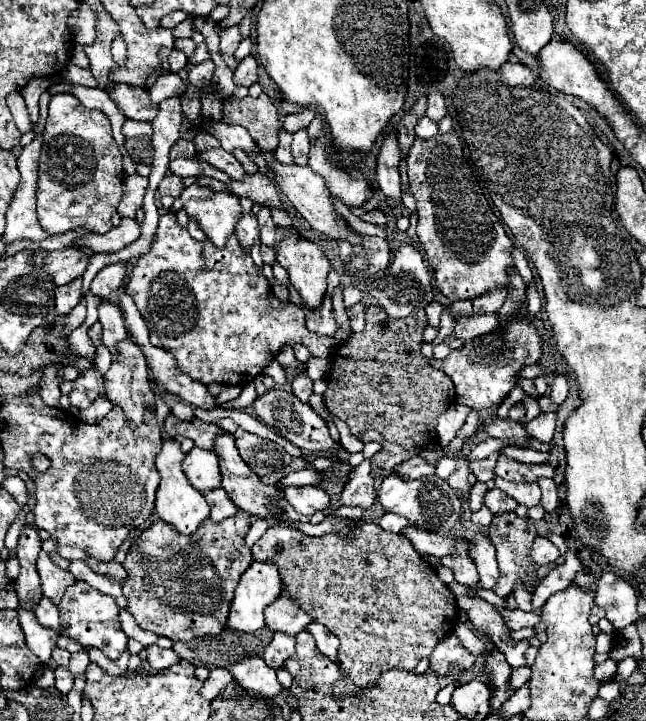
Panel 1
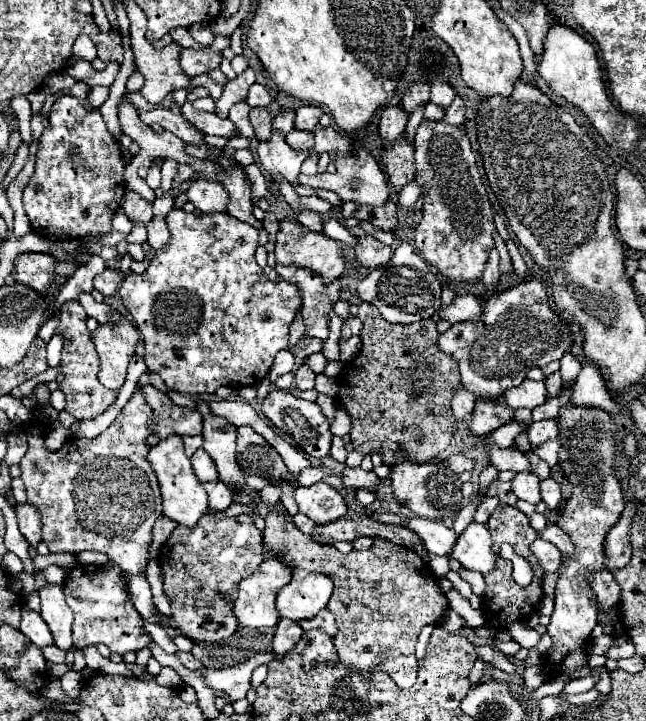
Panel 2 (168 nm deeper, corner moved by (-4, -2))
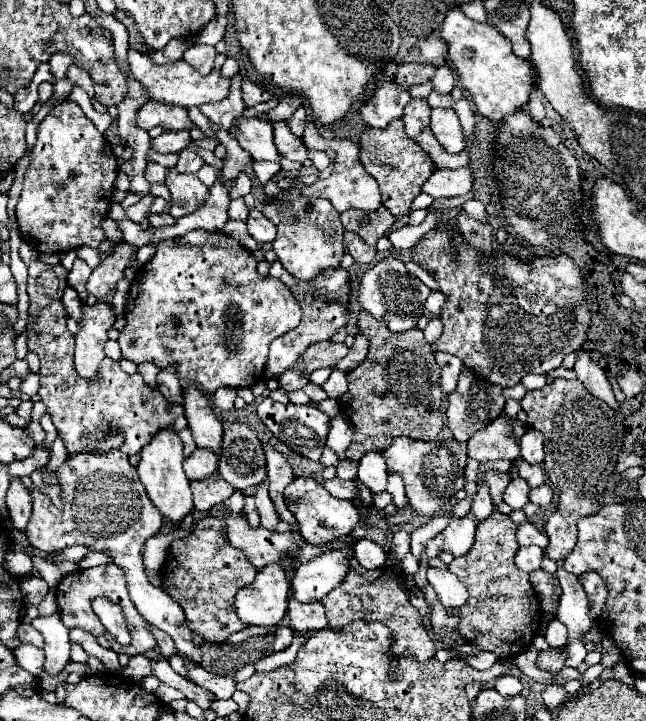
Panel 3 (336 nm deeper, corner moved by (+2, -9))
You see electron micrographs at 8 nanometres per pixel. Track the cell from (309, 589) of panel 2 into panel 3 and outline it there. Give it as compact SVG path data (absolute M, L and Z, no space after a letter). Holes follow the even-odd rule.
M353 546L335 548L323 552L313 560L301 564L293 576L293 596L299 602L323 600L333 588L337 588L349 572L349 562L353 558Z

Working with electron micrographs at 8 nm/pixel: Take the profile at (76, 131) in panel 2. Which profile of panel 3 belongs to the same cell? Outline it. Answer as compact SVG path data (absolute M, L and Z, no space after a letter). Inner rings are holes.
M59 102L37 128L37 144L17 202L21 238L33 250L51 254L77 250L85 244L97 248L105 240L101 220L109 212L115 176L117 160L105 136L75 102Z

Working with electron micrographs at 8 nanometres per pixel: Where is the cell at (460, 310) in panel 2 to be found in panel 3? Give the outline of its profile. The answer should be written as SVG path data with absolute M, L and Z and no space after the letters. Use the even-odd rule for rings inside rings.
M431 290L429 298L427 298L427 302L425 302L423 314L425 314L427 318L435 318L435 316L439 316L439 310L443 308L443 304L445 304L445 296L443 296L439 290Z

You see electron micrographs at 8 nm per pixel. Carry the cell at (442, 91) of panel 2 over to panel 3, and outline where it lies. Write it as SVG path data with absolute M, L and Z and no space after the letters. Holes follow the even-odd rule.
M439 66L435 76L433 76L433 90L437 90L439 94L449 94L455 86L455 78L453 72L447 66Z

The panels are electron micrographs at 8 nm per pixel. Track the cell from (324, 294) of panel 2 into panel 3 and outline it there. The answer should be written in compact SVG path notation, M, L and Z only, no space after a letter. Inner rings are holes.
M275 260L271 264L269 276L281 280L293 292L295 300L299 302L299 306L303 310L301 324L295 330L291 330L285 336L281 336L279 340L273 340L273 344L271 344L269 358L267 358L267 364L265 364L265 376L267 378L277 378L287 368L291 368L293 362L297 360L297 356L303 354L311 344L329 340L339 328L347 326L347 322L349 322L347 314L349 314L349 296L351 296L351 276L343 268L327 268L321 274L317 274L315 278L301 282L301 280L295 280L291 274L287 274L281 268L279 260Z

